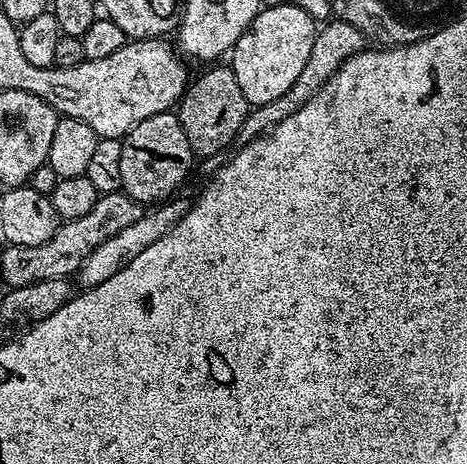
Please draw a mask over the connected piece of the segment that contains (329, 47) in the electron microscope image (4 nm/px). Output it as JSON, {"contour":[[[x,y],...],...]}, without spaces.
{"contour":[[[338,18],[326,21],[315,33],[313,51],[309,54],[309,62],[305,62],[305,67],[301,69],[301,75],[298,76],[297,82],[293,82],[293,86],[289,86],[289,90],[285,90],[285,94],[281,94],[281,98],[273,98],[273,102],[256,104],[248,111],[237,137],[238,143],[245,145],[251,140],[256,140],[258,136],[262,136],[264,132],[268,132],[270,128],[277,126],[277,122],[297,114],[297,110],[301,110],[301,106],[305,106],[305,102],[309,102],[309,98],[313,98],[313,94],[317,94],[320,86],[326,84],[327,79],[350,56],[356,56],[357,53],[364,51],[364,48],[365,38],[359,33],[357,26],[349,26],[349,22]]]}

